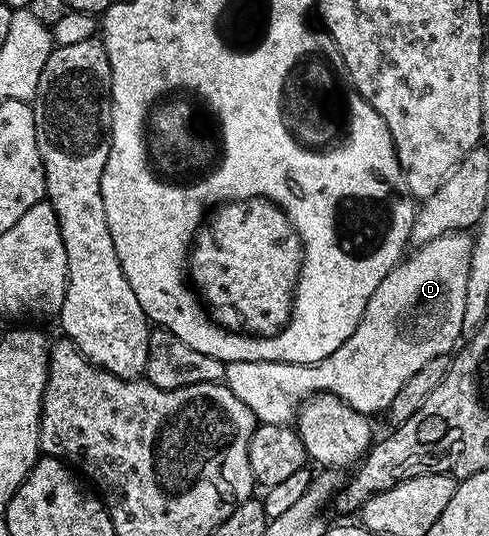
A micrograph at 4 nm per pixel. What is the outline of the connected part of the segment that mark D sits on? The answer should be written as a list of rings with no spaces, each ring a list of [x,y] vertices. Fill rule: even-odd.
[[[465,232],[444,234],[416,247],[397,263],[397,267],[385,277],[383,284],[375,288],[355,332],[351,332],[351,336],[347,336],[347,340],[343,340],[343,344],[339,344],[339,348],[331,352],[331,356],[311,364],[255,360],[227,362],[225,385],[231,388],[231,392],[235,392],[235,396],[239,396],[239,400],[243,400],[243,404],[247,404],[247,408],[251,408],[258,423],[279,426],[292,423],[301,403],[313,394],[334,394],[336,398],[355,408],[355,412],[370,416],[376,416],[380,410],[381,413],[388,411],[391,400],[395,400],[399,388],[407,384],[410,376],[415,376],[415,372],[419,372],[423,364],[435,360],[435,356],[452,355],[455,347],[462,341],[463,308],[467,308],[467,274],[471,272],[472,252],[473,239]]]

